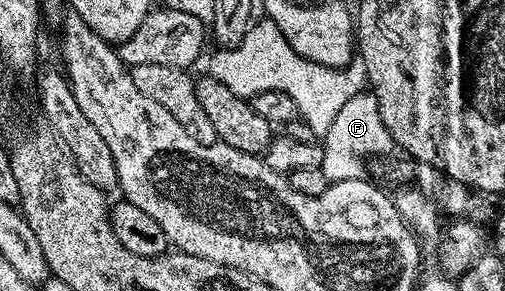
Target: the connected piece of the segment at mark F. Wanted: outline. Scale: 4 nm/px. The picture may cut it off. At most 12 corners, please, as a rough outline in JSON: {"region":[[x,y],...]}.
{"region":[[371,90],[323,134],[329,183],[362,179],[365,156],[394,149]]}

